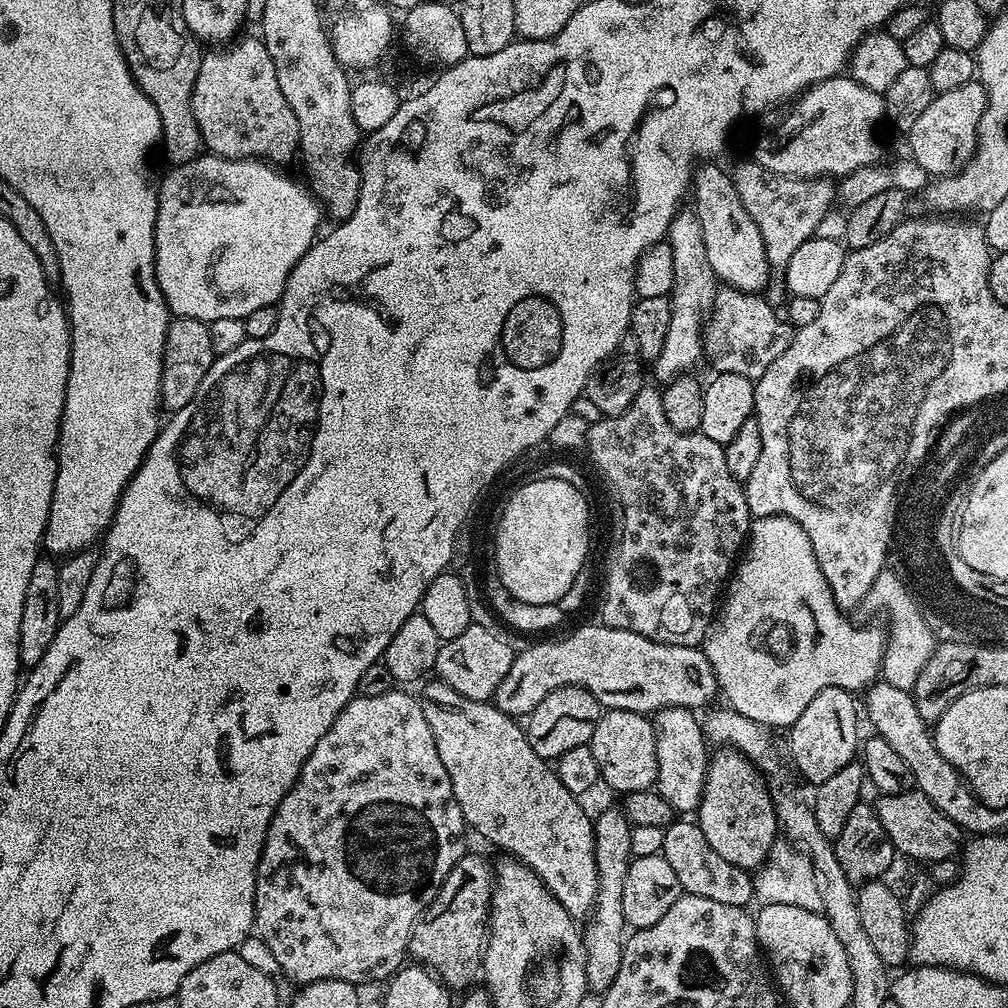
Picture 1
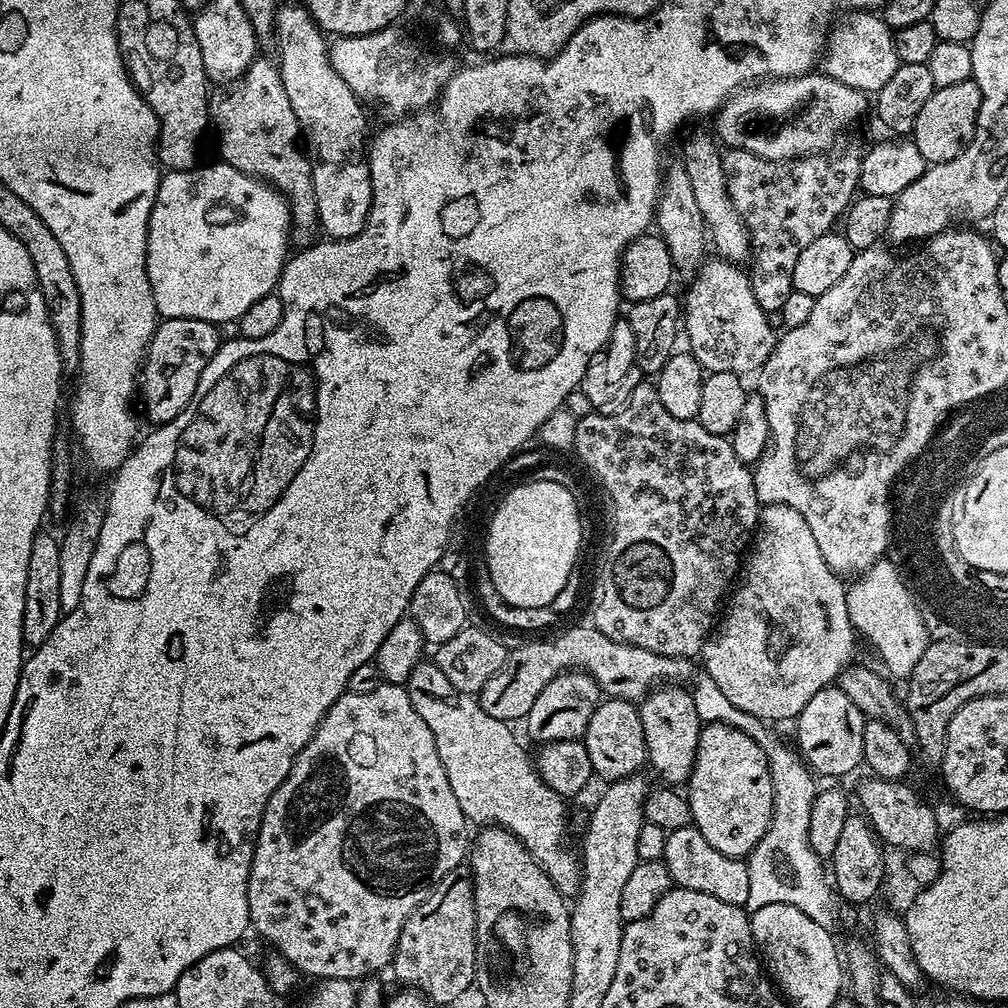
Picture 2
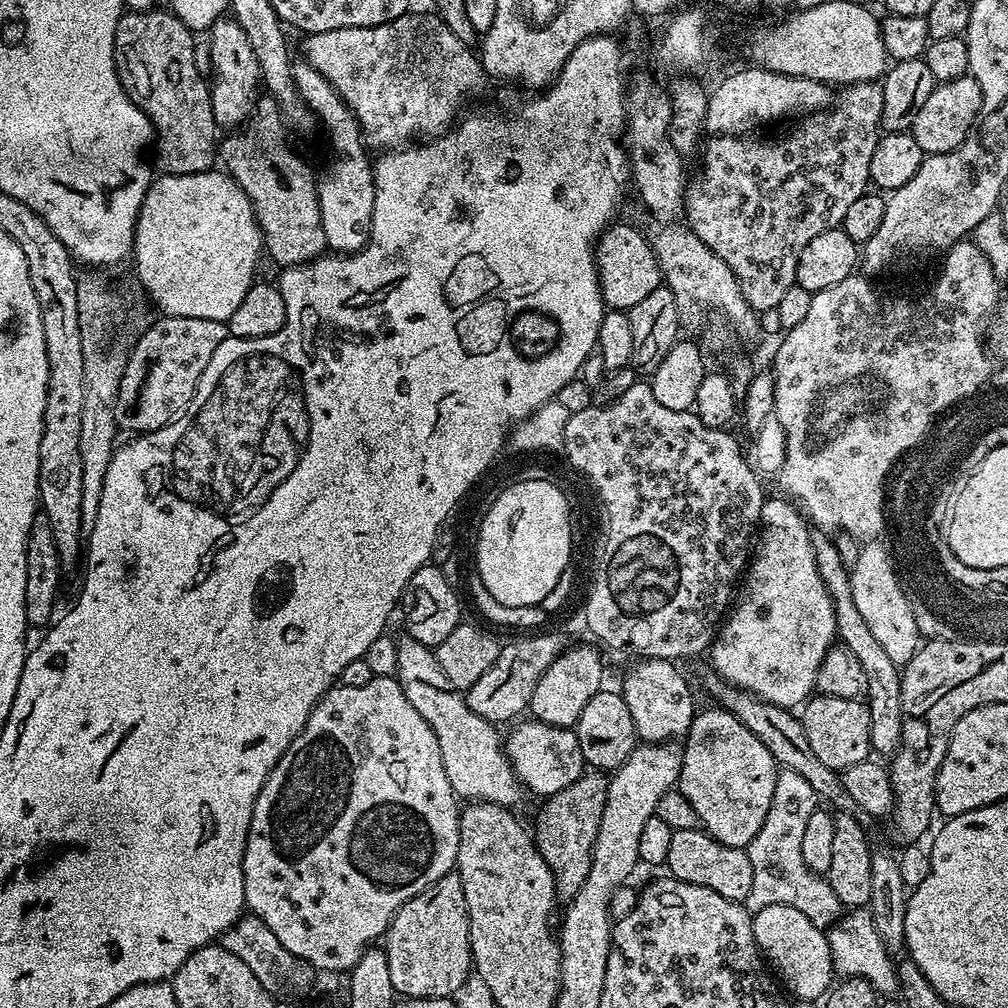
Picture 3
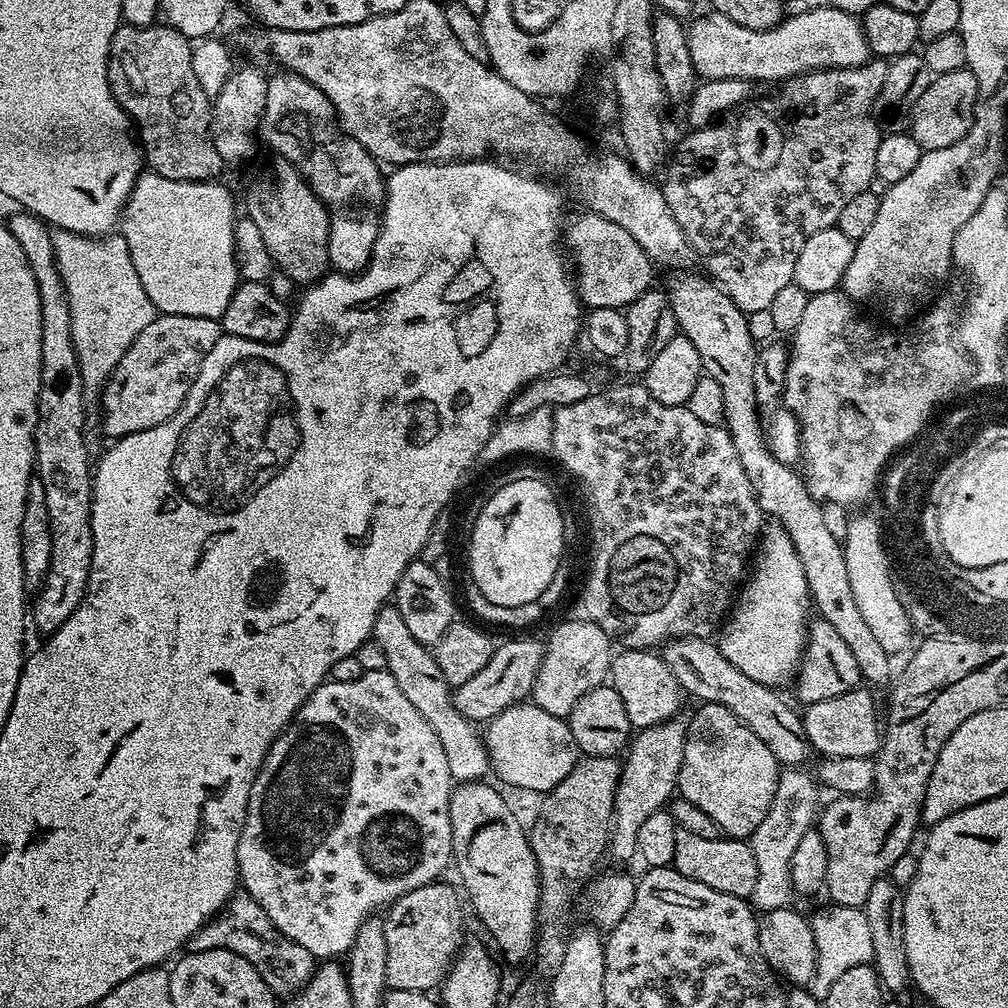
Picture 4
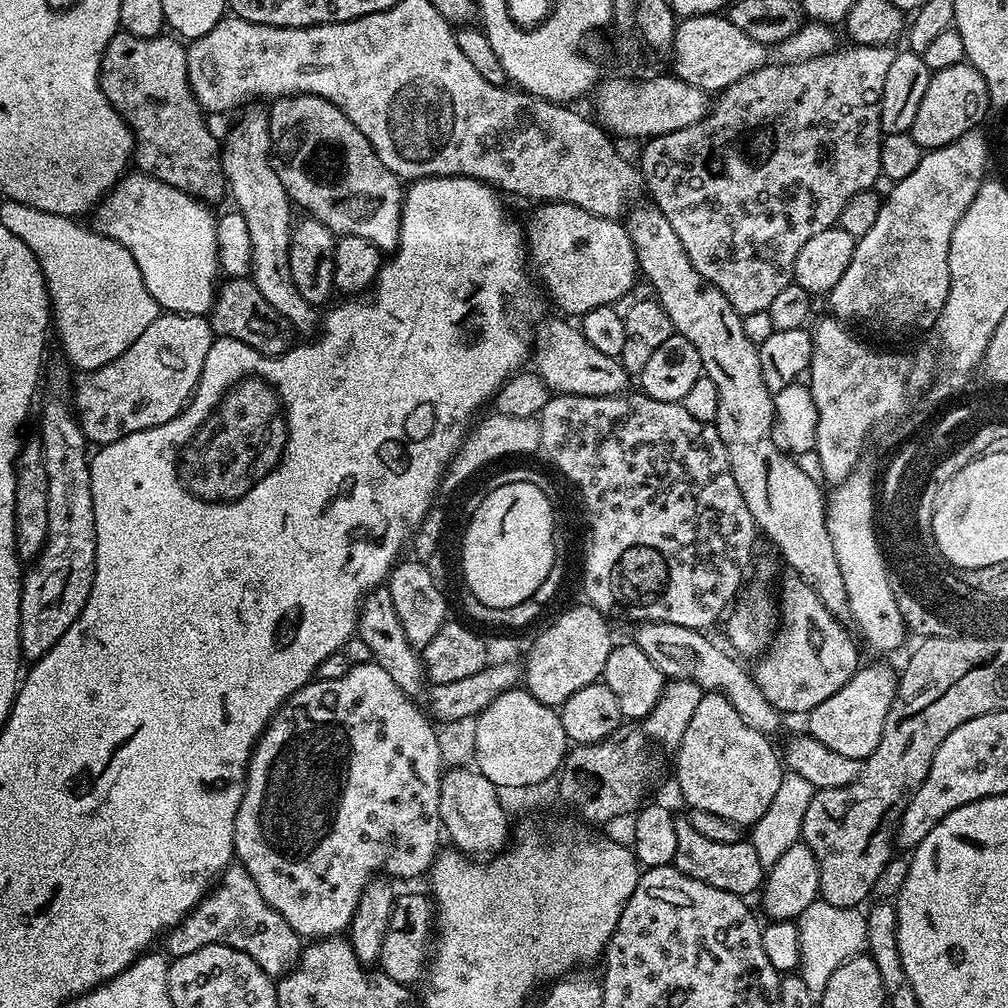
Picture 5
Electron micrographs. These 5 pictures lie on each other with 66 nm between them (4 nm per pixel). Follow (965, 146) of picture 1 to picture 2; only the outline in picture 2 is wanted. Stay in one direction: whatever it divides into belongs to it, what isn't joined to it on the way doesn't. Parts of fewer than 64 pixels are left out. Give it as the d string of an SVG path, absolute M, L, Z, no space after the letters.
M973 79L957 82L954 86L942 86L932 92L930 98L926 98L926 106L922 106L922 110L918 114L918 122L914 122L910 133L910 139L918 146L922 158L926 158L929 164L941 164L958 158L958 154L962 154L964 147L972 141L972 135L976 129L976 119L978 118L978 106L981 102L982 94Z

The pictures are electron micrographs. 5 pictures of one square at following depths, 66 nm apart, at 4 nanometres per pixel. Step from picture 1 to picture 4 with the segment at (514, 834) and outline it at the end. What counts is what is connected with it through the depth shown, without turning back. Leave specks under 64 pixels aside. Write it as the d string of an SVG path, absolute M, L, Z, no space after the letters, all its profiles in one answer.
M385 606L378 618L374 618L371 639L382 646L382 654L386 654L386 670L394 678L394 682L398 682L398 690L406 694L414 710L418 710L418 714L422 714L422 718L430 722L434 734L438 734L438 742L442 742L442 750L446 750L446 762L450 766L453 781L467 782L487 777L490 765L488 752L484 749L483 735L473 721L458 714L452 701L453 689L446 682L429 645L418 642L418 638L410 634L406 622L402 622L402 614L394 606Z

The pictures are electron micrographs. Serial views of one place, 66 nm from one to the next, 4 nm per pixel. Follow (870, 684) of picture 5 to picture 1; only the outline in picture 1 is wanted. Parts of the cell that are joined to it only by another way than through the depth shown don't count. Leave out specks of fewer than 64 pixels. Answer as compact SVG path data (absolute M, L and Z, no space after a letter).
M827 688L814 698L810 698L810 706L802 710L798 722L794 722L788 736L788 748L792 751L792 760L796 763L796 768L812 783L812 786L818 786L826 782L826 778L831 778L833 774L838 774L842 766L853 763L857 759L858 749L862 744L862 735L860 736L860 720L856 717L856 708L858 712L858 700L851 692L845 688Z

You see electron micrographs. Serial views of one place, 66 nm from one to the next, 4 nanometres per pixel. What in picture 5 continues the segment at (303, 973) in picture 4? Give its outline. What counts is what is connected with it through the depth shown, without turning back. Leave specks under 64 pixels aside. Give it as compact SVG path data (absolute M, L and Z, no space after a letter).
M233 862L220 873L218 882L213 883L208 895L201 898L199 904L163 937L167 955L175 958L194 954L194 950L202 950L202 946L221 944L234 950L242 950L242 954L250 954L262 970L273 978L279 978L292 971L300 963L302 938L292 929L290 922L278 914L258 894L258 886L254 886L254 878L239 862Z

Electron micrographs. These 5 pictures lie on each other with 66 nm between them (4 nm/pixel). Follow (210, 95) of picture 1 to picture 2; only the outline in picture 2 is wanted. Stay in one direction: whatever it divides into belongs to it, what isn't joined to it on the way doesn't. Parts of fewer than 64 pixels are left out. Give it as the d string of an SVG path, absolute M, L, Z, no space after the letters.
M271 59L252 61L243 76L210 104L210 120L220 135L220 156L223 163L255 176L272 186L288 202L290 220L294 225L290 240L293 245L313 243L312 227L317 227L316 199L312 171L302 147L300 123L286 98L280 69Z

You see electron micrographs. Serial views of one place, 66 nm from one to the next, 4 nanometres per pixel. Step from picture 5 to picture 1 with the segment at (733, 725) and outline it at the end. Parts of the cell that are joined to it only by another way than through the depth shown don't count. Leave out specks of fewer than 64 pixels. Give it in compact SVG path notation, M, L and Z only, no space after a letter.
M720 746L711 753L698 823L702 834L706 834L706 842L710 842L726 862L745 870L760 868L778 838L776 807L772 805L769 785L764 783L765 777L756 765L735 748Z

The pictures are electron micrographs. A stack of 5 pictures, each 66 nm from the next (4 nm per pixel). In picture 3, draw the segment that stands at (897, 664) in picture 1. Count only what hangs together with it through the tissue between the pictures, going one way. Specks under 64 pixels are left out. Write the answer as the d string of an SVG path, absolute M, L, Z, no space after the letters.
M868 542L850 564L850 590L854 594L854 606L858 614L862 614L866 626L870 626L874 638L886 649L886 655L894 658L901 666L914 658L917 648L922 643L918 630L918 622L914 622L914 610L910 610L910 602L906 602L906 594L902 594L900 583L896 577L896 568L892 564L890 548L887 543Z

